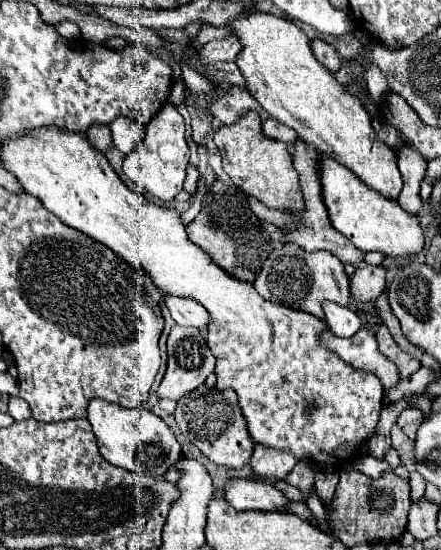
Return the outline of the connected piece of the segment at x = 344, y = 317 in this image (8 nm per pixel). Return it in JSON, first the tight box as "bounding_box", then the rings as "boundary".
{"bounding_box":[323,301,363,337],"boundary":[[[325,301],[323,311],[325,311],[325,317],[327,317],[327,327],[337,337],[353,337],[363,327],[361,319],[349,307],[341,307],[337,303]]]}

